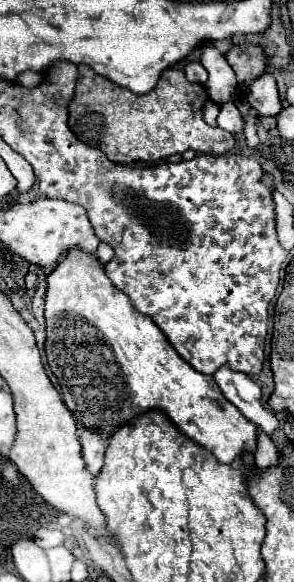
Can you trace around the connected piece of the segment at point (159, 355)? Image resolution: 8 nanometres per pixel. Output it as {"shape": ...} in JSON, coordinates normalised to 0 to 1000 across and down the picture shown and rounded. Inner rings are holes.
{"shape":[[[235,430],[221,447],[160,478],[160,512],[153,512],[153,550],[160,550],[160,588],[153,608],[173,639],[187,643],[201,667],[214,670],[214,691],[282,739],[323,739],[371,753],[418,729],[439,729],[459,715],[507,704],[541,704],[656,759],[711,773],[752,797],[806,794],[833,777],[867,780],[874,773],[874,732],[840,725],[731,663],[724,646],[697,646],[656,636],[588,595],[568,588],[554,570],[486,546],[466,533],[446,533],[439,512],[398,498],[378,481],[350,471],[350,454],[316,436],[282,430]]]}

